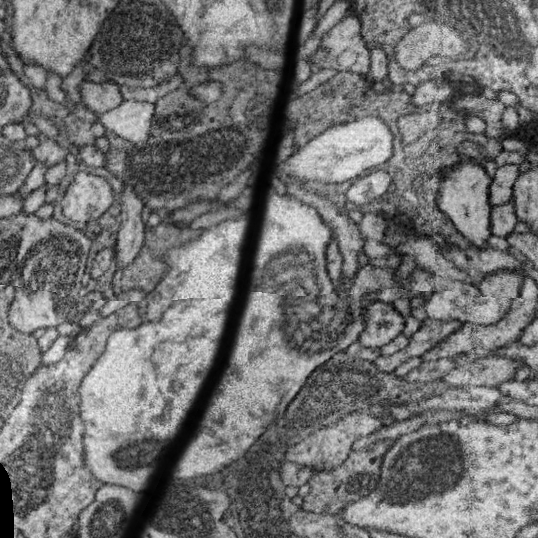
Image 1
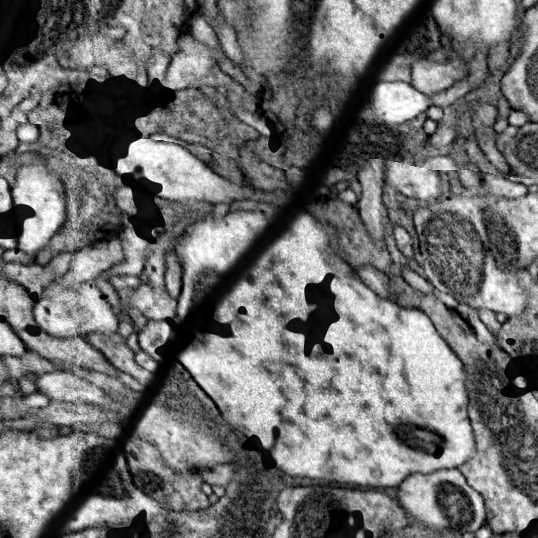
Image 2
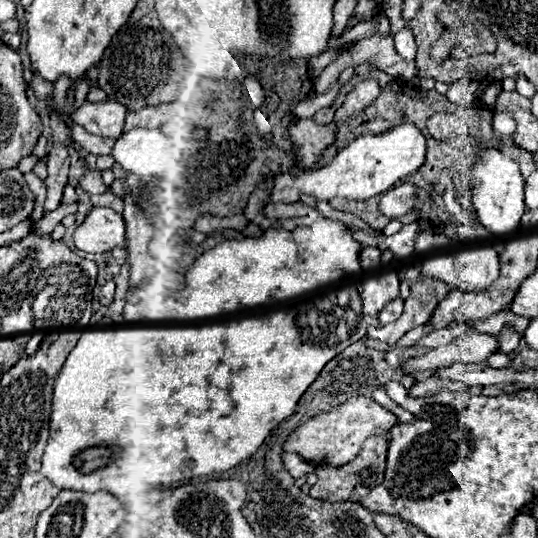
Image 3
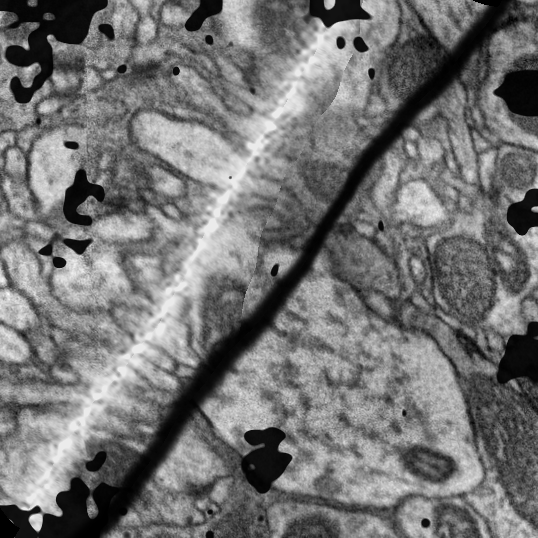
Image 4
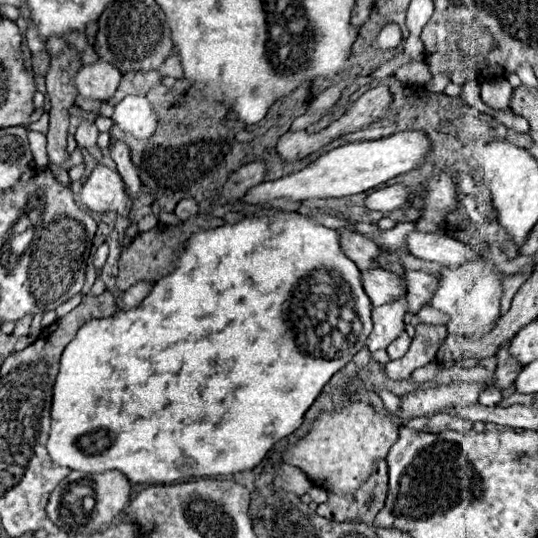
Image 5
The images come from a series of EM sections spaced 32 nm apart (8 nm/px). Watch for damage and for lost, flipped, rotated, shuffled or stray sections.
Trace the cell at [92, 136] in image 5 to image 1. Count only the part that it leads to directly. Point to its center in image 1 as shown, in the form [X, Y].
[92, 156]

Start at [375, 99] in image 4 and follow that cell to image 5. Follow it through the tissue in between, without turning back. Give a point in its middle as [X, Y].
[172, 67]

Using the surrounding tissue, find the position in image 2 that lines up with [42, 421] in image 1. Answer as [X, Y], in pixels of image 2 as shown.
[507, 406]

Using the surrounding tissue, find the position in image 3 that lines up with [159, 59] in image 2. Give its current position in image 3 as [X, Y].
[403, 42]

